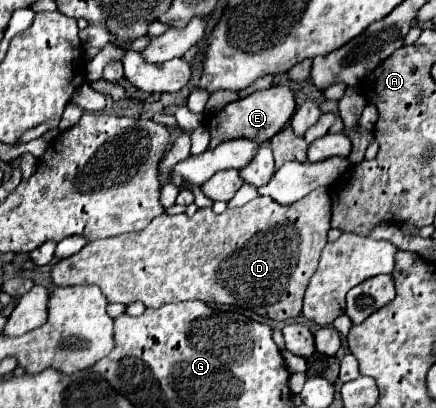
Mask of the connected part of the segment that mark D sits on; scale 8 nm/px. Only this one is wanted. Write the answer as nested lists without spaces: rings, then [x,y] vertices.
[[[317,187],[297,203],[287,206],[279,205],[268,196],[258,196],[243,207],[227,209],[221,215],[211,209],[199,209],[193,217],[187,217],[185,213],[161,213],[143,231],[89,241],[79,253],[61,259],[53,267],[51,277],[57,287],[97,285],[109,303],[129,305],[133,301],[143,301],[145,307],[159,309],[167,303],[199,299],[205,303],[245,307],[261,317],[285,321],[301,313],[303,293],[319,263],[321,249],[327,243],[329,221],[331,197],[327,187]]]

